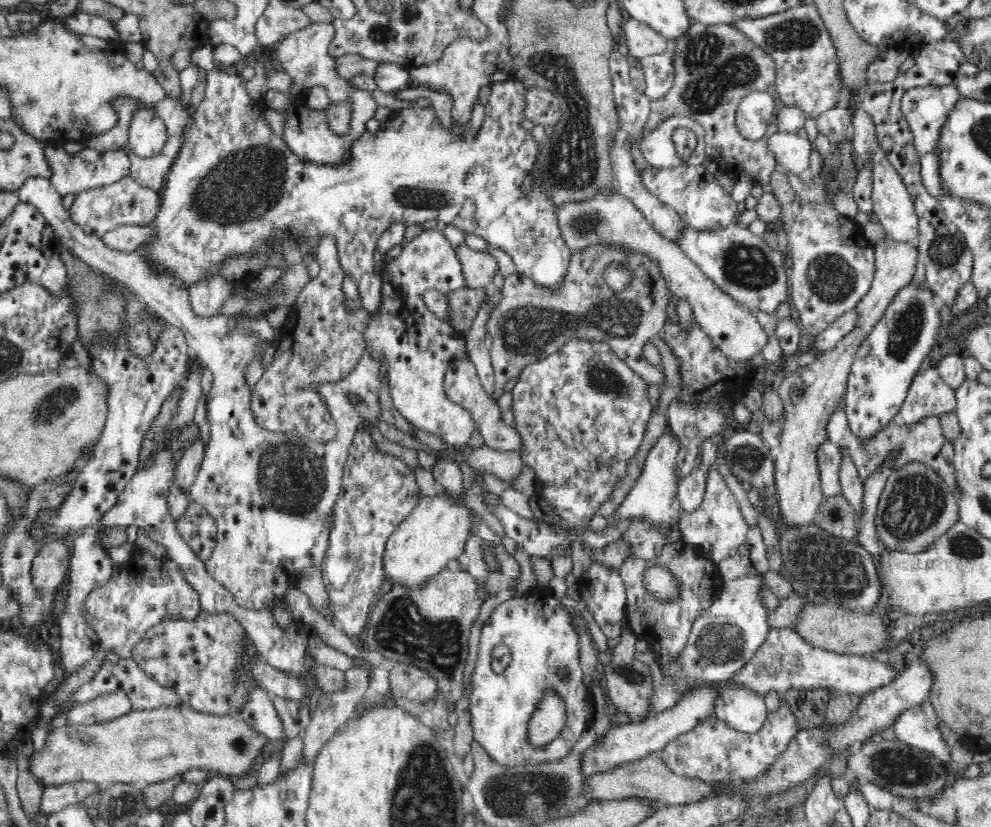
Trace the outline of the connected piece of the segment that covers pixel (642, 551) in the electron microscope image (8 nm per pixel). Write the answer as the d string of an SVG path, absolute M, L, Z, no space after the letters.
M632 520L621 540L630 545L632 554L646 559L657 557L668 544L667 538L659 532L659 526L646 520Z

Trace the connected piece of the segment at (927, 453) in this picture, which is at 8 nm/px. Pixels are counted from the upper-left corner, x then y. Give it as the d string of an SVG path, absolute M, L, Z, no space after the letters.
M835 410L830 413L830 418L827 418L825 429L828 441L836 444L840 450L850 454L850 459L854 461L858 476L862 482L874 471L877 471L884 463L890 463L892 472L894 472L894 468L895 470L902 469L902 466L906 466L908 461L920 459L922 463L926 463L926 465L932 467L948 483L948 486L954 493L958 489L956 467L954 467L953 463L948 463L942 456L942 447L946 439L939 416L928 416L909 425L897 419L890 420L890 424L884 426L880 434L866 443L860 441L858 437L852 436L849 424L847 424L846 413L842 410Z

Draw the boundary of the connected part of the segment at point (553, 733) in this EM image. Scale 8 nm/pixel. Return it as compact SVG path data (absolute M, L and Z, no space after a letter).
M547 693L545 698L536 704L533 718L530 718L528 726L530 742L536 746L550 742L558 736L565 720L565 704L557 693Z

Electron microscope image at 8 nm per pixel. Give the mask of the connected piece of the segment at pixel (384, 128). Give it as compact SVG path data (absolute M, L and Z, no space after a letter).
M204 43L200 48L192 49L191 60L207 77L209 83L205 85L205 98L201 103L196 106L194 110L194 122L184 130L185 142L182 144L182 149L178 152L178 157L174 160L174 165L170 168L169 176L166 178L164 188L159 191L161 194L161 206L158 208L158 214L151 223L154 228L154 241L144 246L143 252L156 269L160 271L170 271L174 273L176 277L180 277L184 284L182 287L189 288L197 283L202 277L206 275L215 275L218 273L220 263L228 258L228 256L240 256L246 252L250 252L254 248L254 243L262 242L259 249L255 254L262 254L263 260L267 260L269 257L265 257L265 252L271 249L271 254L280 250L282 254L281 244L274 246L272 243L275 238L280 237L282 240L288 233L292 233L292 239L296 239L298 243L298 249L310 248L311 256L316 256L317 250L313 248L317 245L317 238L322 233L332 233L336 237L336 243L338 243L338 259L345 275L348 275L358 283L358 295L362 298L362 306L365 310L370 310L372 313L376 313L382 305L382 281L381 277L374 271L374 250L377 248L377 242L382 232L394 222L404 222L406 226L410 224L421 225L428 220L438 220L438 216L452 216L450 222L446 224L454 224L455 228L464 232L466 235L475 234L480 236L488 242L492 248L500 248L504 250L511 257L517 268L518 273L522 273L523 276L528 277L534 281L538 286L542 286L544 289L557 290L562 286L566 274L568 274L569 262L573 256L570 247L566 245L564 239L562 239L562 233L560 233L560 227L558 227L557 218L557 205L550 199L549 194L545 192L545 186L542 183L538 183L538 179L534 179L532 175L534 166L538 159L538 154L541 150L541 142L538 142L532 137L531 130L524 129L522 127L522 120L524 118L524 110L527 106L528 91L524 88L522 83L518 81L498 82L496 85L491 85L492 98L487 102L485 106L484 122L482 122L482 128L480 132L476 134L476 138L468 138L468 140L456 140L452 136L452 132L448 132L446 128L442 128L436 112L432 106L426 106L426 108L404 108L397 110L388 121L380 122L378 130L374 134L368 131L361 135L354 142L353 149L350 150L350 157L346 158L342 164L338 166L329 166L322 164L314 164L308 162L303 158L300 158L297 154L291 151L291 148L285 143L282 138L278 137L270 124L266 122L266 116L262 114L262 110L267 110L267 102L264 102L264 97L260 100L252 100L246 92L246 86L244 86L244 79L240 74L234 71L218 71L216 64L214 64L213 47L208 43Z

